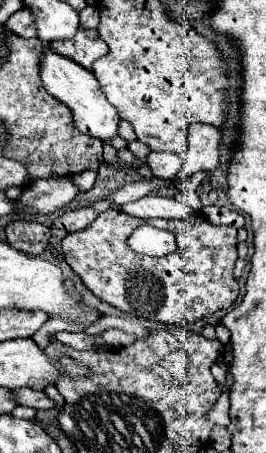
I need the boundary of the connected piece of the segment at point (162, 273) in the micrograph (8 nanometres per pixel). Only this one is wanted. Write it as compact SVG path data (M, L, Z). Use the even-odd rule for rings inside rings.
M106 210L98 214L98 218L84 230L72 232L62 240L62 250L66 256L66 262L70 268L82 278L82 282L104 302L140 316L148 320L158 320L164 324L192 324L196 320L208 318L218 310L232 308L234 300L238 298L238 282L232 274L234 262L236 262L236 228L234 226L216 226L210 224L202 214L192 216L188 220L164 220L164 218L150 218L150 220L138 220L132 218L120 210ZM150 224L154 228L172 232L178 240L178 248L172 254L166 256L144 256L134 252L126 240L128 236L140 226Z

